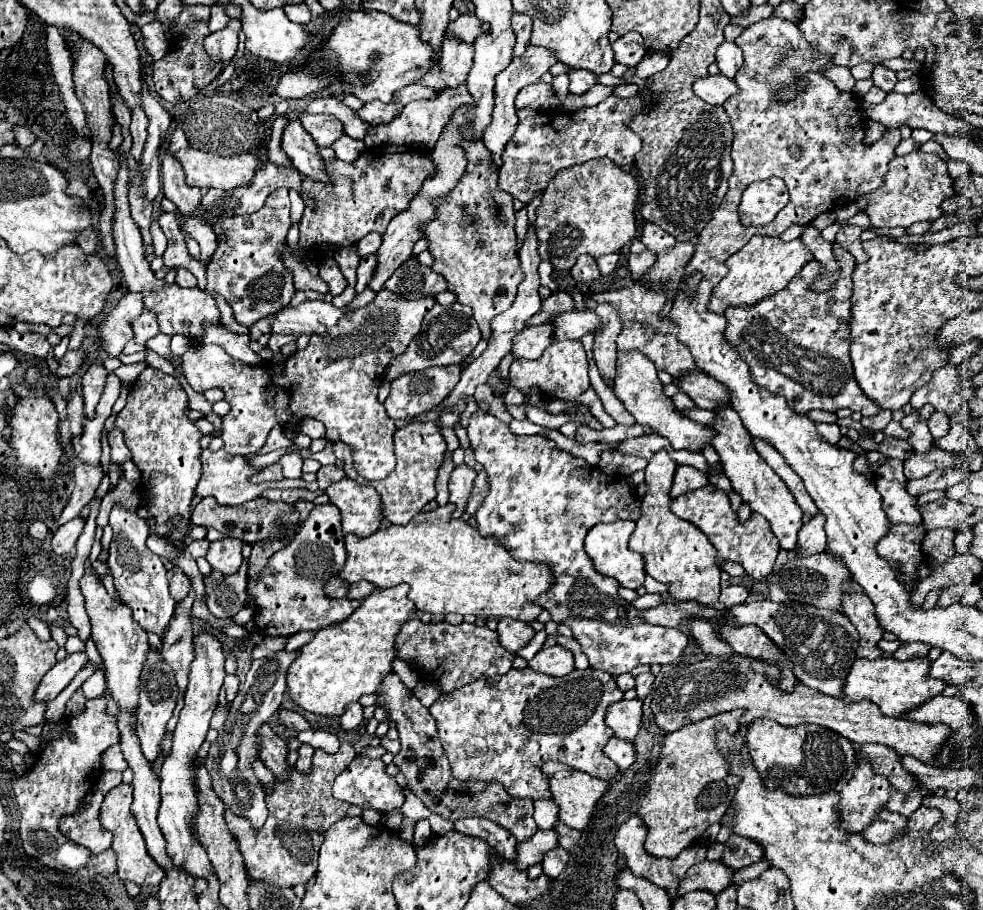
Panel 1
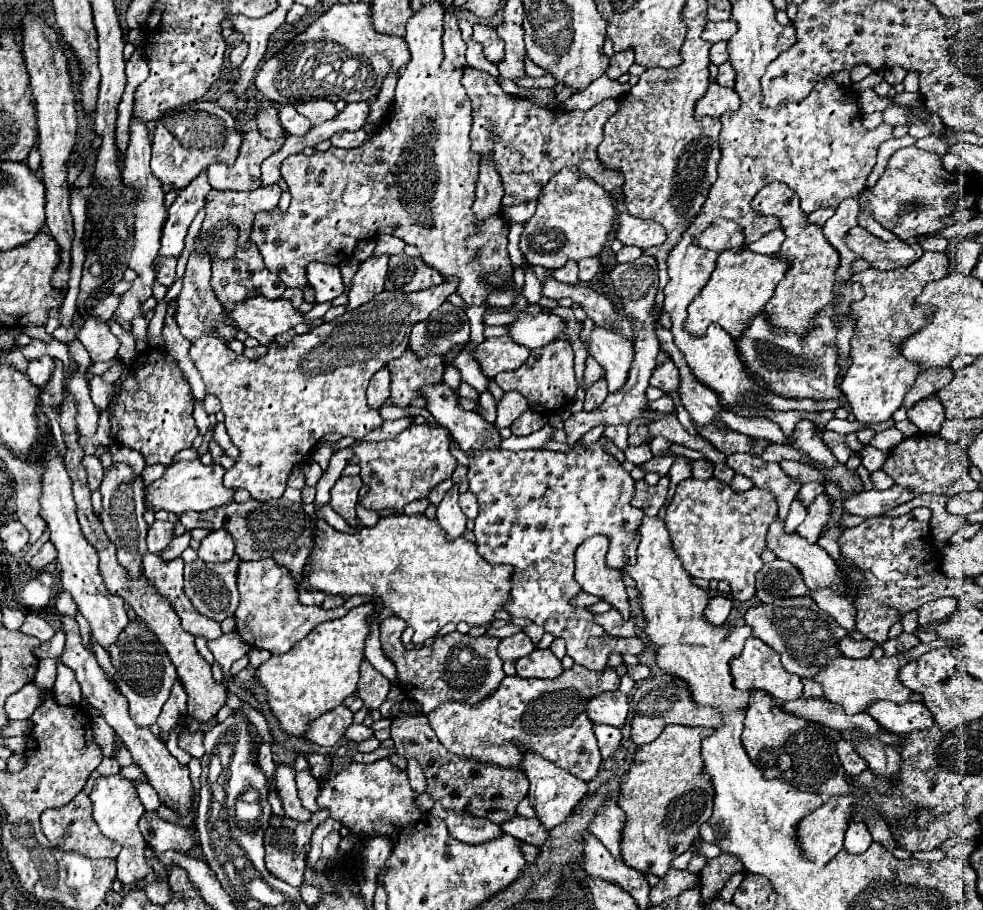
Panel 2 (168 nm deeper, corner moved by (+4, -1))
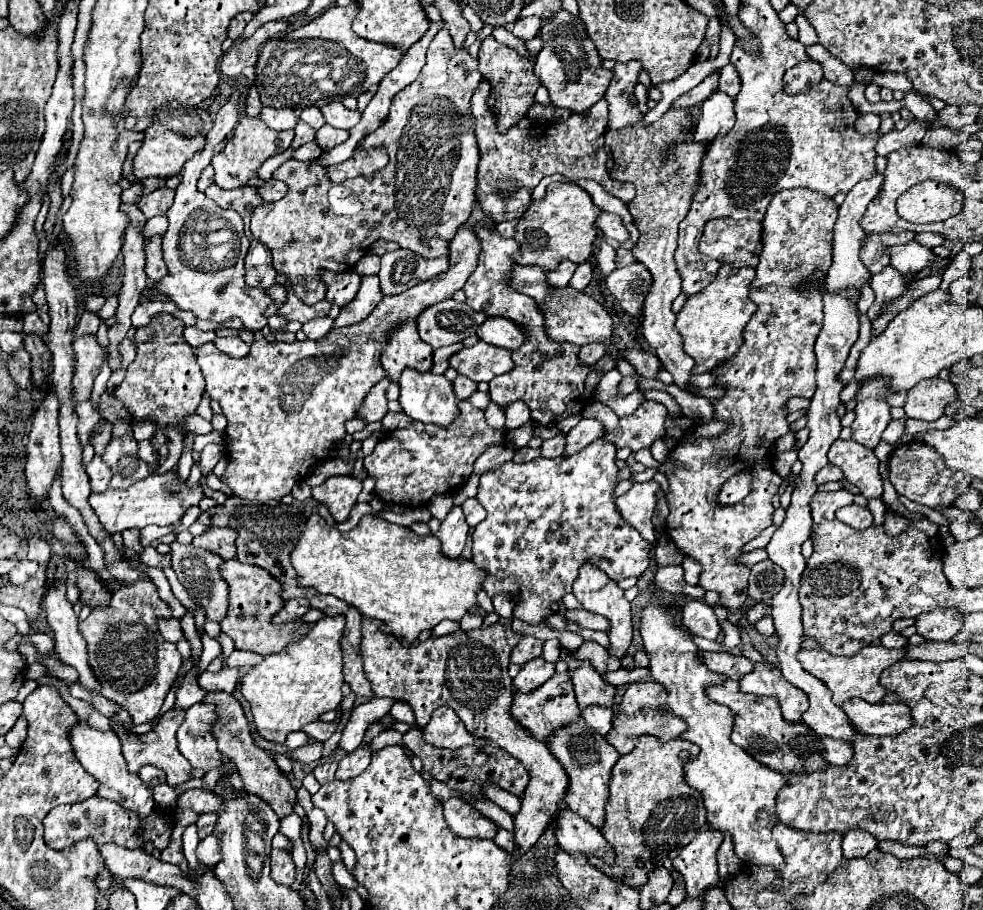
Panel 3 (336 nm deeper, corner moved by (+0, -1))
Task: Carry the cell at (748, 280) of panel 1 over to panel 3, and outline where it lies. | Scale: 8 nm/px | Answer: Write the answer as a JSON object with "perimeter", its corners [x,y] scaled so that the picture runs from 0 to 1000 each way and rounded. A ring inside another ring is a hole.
{"perimeter":[[[736,290],[731,295],[729,305],[707,325],[701,325],[697,336],[689,343],[687,363],[695,371],[695,385],[707,396],[705,411],[725,407],[725,402],[738,398],[752,385],[756,376],[754,367],[762,349],[770,341],[770,334],[762,330],[762,312],[766,310],[766,305],[768,305],[768,295],[746,297],[744,292]]]}

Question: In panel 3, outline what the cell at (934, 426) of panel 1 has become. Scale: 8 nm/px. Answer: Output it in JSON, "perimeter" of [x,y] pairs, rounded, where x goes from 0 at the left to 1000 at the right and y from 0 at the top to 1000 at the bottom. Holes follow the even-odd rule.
{"perimeter":[[[941,418],[923,429],[923,442],[919,446],[925,459],[949,464],[961,455],[961,446],[974,437],[974,429],[965,418]]]}

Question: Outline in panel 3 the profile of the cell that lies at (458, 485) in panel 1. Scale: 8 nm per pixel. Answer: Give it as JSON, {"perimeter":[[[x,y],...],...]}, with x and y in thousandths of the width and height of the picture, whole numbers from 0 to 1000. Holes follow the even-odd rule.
{"perimeter":[[[465,556],[455,565],[455,569],[449,574],[449,580],[443,585],[445,593],[449,596],[449,609],[453,609],[455,613],[469,611],[475,596],[475,585],[477,578],[473,574],[471,560]]]}

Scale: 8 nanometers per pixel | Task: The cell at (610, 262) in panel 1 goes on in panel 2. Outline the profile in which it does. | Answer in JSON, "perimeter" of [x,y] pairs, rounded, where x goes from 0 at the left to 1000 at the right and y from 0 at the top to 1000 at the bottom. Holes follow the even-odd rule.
{"perimeter":[[[593,284],[589,288],[589,308],[599,310],[609,299],[609,284]]]}

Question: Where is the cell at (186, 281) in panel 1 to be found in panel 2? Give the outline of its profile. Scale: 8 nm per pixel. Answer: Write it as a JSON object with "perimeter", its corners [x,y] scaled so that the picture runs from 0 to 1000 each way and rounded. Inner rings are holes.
{"perimeter":[[[162,284],[160,308],[166,314],[174,314],[178,310],[178,292],[180,292],[180,284]]]}

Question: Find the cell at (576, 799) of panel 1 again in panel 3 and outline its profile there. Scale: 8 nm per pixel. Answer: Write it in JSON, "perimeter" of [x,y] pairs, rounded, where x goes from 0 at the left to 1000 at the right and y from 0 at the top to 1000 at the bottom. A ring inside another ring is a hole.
{"perimeter":[[[369,679],[367,684],[367,723],[371,743],[379,754],[379,765],[410,769],[420,778],[422,796],[432,800],[438,785],[447,776],[457,776],[469,789],[477,807],[497,813],[526,833],[540,857],[530,879],[530,890],[524,895],[524,930],[522,943],[538,936],[552,912],[558,908],[567,886],[573,879],[577,866],[577,851],[573,842],[556,824],[554,815],[546,815],[528,793],[522,793],[518,778],[522,774],[522,752],[516,741],[520,714],[526,710],[532,697],[522,695],[520,686],[504,684],[499,688],[487,688],[483,692],[465,692],[455,699],[436,699],[430,705],[412,710],[400,697],[388,692],[381,681]]]}

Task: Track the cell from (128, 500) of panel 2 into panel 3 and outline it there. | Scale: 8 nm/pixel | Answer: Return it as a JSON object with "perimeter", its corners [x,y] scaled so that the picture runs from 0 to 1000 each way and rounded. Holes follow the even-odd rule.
{"perimeter":[[[133,479],[113,481],[113,486],[107,490],[103,503],[115,516],[115,536],[131,536],[135,530],[141,530],[143,525],[152,523],[152,514],[141,503],[139,495],[139,484],[135,484]]]}

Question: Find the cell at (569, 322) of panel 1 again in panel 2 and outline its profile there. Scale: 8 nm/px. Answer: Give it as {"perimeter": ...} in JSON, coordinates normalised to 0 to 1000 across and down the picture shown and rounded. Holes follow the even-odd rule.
{"perimeter":[[[546,345],[546,347],[528,347],[520,356],[520,371],[536,382],[550,382],[575,367],[577,354],[565,345]]]}

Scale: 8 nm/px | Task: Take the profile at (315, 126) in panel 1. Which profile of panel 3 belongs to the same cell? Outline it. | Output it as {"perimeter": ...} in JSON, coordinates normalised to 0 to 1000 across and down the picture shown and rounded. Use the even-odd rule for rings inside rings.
{"perimeter":[[[268,116],[263,130],[276,141],[276,143],[294,143],[302,136],[304,127],[296,121],[296,119],[274,119],[274,116]]]}

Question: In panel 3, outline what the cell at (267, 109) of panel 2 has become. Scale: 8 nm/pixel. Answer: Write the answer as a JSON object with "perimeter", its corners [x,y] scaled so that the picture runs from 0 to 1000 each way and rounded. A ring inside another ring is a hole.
{"perimeter":[[[255,95],[253,97],[253,101],[251,101],[251,114],[249,114],[249,121],[251,121],[251,127],[255,127],[255,130],[261,130],[263,127],[263,123],[266,123],[266,110],[263,110],[263,101],[261,101],[261,97],[259,95]]]}

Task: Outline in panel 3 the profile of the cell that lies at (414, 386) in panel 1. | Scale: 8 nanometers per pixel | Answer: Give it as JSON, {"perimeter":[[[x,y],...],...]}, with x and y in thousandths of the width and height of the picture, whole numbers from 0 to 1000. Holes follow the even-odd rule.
{"perimeter":[[[414,354],[396,365],[396,376],[388,387],[388,400],[400,420],[406,420],[406,413],[412,404],[422,404],[424,409],[434,409],[440,402],[438,382],[428,376],[422,354]]]}

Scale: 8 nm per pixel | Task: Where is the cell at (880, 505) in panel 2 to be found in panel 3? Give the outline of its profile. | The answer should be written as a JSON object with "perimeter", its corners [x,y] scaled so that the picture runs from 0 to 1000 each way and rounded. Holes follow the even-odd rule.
{"perimeter":[[[866,554],[866,556],[860,556],[856,560],[851,560],[851,571],[870,580],[870,582],[880,582],[886,578],[888,574],[888,567],[884,563],[884,558],[876,558],[872,554]]]}

